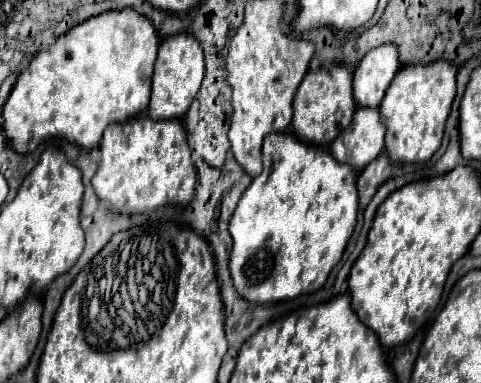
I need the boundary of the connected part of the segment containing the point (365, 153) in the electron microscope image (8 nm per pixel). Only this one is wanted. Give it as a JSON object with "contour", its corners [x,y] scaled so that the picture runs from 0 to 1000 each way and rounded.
{"contour":[[[748,279],[736,295],[728,337],[711,342],[690,373],[690,405],[728,431],[736,446],[753,446],[798,394],[802,332],[790,311],[786,285]]]}

